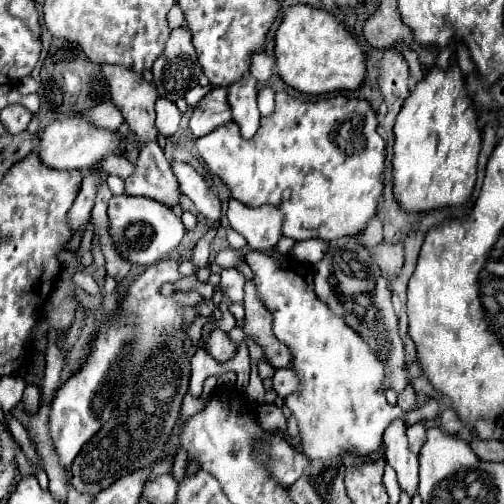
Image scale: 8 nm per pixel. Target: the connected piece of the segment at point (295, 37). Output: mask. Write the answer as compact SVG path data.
M294 4L276 32L276 66L282 80L304 94L358 90L366 78L366 56L356 36L324 8Z

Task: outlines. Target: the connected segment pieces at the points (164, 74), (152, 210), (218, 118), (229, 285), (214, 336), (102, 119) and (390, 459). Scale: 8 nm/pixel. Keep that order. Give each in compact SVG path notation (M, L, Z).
M188 28L172 30L164 54L152 66L154 86L158 96L176 102L184 98L188 90L198 84L202 66L192 44L192 32Z
M126 194L114 196L108 206L108 218L110 218L110 234L114 238L118 252L126 260L142 266L150 266L162 260L166 254L170 254L180 244L186 232L180 216L176 216L172 208L142 196L126 196Z
M212 88L200 104L196 106L192 118L190 118L190 130L196 138L212 132L216 126L222 126L224 122L232 120L232 112L226 98L226 88Z
M230 268L230 270L222 272L220 290L224 290L232 302L236 302L236 304L244 302L244 284L246 284L246 278L240 270Z
M212 330L206 346L208 346L210 356L212 356L216 362L220 362L220 364L228 362L228 360L234 358L236 352L238 352L238 344L234 344L222 330Z
M102 102L102 104L98 104L86 112L80 112L80 114L88 116L94 126L100 126L106 130L118 130L120 124L124 122L124 116L112 102Z
M394 420L384 430L384 458L396 470L400 488L412 496L418 488L418 456L410 452L406 440L406 426L402 420Z

